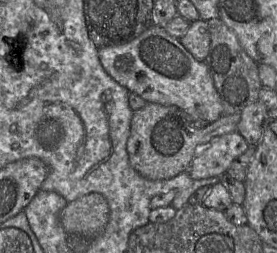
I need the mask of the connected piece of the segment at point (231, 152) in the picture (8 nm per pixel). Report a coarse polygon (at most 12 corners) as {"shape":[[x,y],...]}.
{"shape":[[237,131],[193,158],[193,179],[220,177],[249,144]]}

